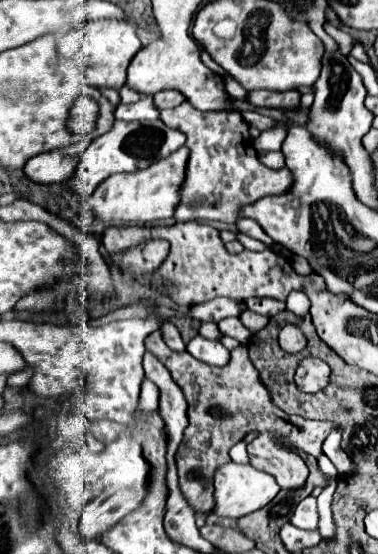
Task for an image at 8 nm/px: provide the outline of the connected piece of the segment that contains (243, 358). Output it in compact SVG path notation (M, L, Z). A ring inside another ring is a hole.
M153 332L145 338L145 346L165 364L165 368L171 372L173 380L183 390L189 410L189 426L185 430L183 442L177 452L177 466L179 466L179 486L189 504L193 504L195 510L211 512L213 510L213 472L221 466L231 462L229 450L243 440L249 432L262 434L266 432L267 440L273 442L273 448L285 446L297 446L305 450L311 456L321 456L321 444L329 436L331 430L337 426L331 422L319 422L319 420L305 420L301 416L289 416L283 410L279 410L269 392L267 386L259 380L259 372L253 368L253 362L249 360L249 354L245 352L245 346L237 346L231 350L231 360L225 368L213 368L207 364L201 364L195 360L189 352L173 352L163 340L159 332ZM211 408L225 410L225 416L213 416Z

